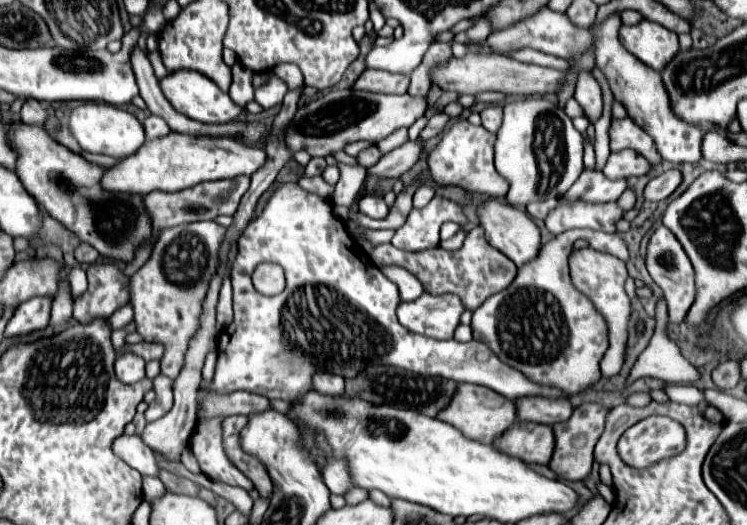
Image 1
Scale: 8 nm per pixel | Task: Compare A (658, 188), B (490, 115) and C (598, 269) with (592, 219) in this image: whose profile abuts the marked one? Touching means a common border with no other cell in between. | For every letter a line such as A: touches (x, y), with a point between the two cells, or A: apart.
A: apart
B: apart
C: apart

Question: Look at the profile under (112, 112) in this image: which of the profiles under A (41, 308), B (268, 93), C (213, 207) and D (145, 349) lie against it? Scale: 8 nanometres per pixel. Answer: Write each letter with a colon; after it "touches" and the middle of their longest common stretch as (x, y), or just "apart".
A: apart
B: apart
C: apart
D: apart

